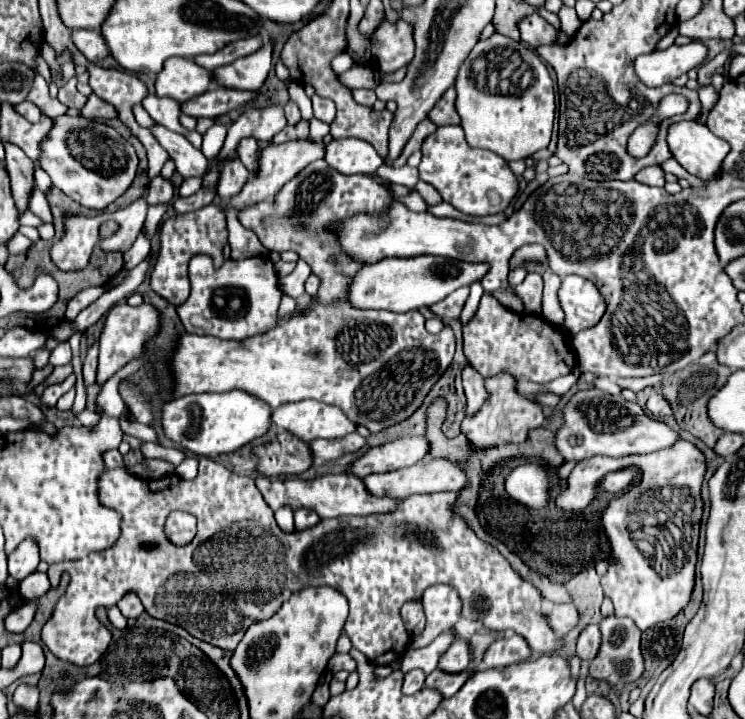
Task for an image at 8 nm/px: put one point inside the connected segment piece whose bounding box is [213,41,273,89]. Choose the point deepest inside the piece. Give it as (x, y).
(250, 72)

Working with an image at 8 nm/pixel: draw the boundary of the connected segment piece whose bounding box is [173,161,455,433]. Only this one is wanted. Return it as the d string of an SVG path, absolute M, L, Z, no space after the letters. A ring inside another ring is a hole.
M315 161L307 165L293 181L277 193L273 201L261 201L261 205L253 205L253 209L245 209L245 213L239 213L239 221L243 227L251 229L259 241L269 251L295 251L303 261L307 261L313 269L313 273L321 279L319 291L315 299L307 307L299 307L297 313L293 313L291 319L283 321L269 333L263 333L261 337L253 337L253 341L221 341L217 337L199 337L185 333L179 341L179 349L173 355L173 371L175 371L175 393L187 395L187 393L205 393L205 391L231 391L231 389L243 389L265 403L269 403L273 409L277 409L283 403L297 403L303 399L315 399L329 405L337 405L343 409L345 415L351 417L351 421L357 421L357 425L365 425L369 431L379 433L391 425L397 425L413 415L423 405L427 393L431 387L439 381L439 377L449 367L453 353L455 353L455 335L449 325L441 329L441 333L431 335L425 329L425 317L413 309L407 313L393 313L383 309L357 309L349 303L349 283L353 281L355 273L363 267L361 261L349 257L341 245L337 235L337 223L341 223L345 217L353 217L357 213L387 213L391 209L393 197L385 187L375 183L367 175L341 175L335 169L329 169L323 161ZM399 353L405 353L403 359L415 359L415 379L413 379L413 397L403 397L393 403L385 403L385 409L359 409L355 393L359 391L365 377L371 377L383 369L393 357Z

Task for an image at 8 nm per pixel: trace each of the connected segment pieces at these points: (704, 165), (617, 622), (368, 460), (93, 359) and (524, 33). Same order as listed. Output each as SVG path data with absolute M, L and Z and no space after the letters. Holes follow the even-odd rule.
M681 121L671 125L667 143L673 157L689 173L703 181L713 181L721 175L723 159L729 153L729 143L713 135L697 121Z
M615 615L601 619L599 629L601 629L603 641L601 641L599 655L589 665L589 675L595 675L597 679L607 681L609 685L625 685L625 683L637 681L645 671L645 663L641 659L641 631L633 625L633 621L617 619ZM619 663L621 663L621 675L619 675Z
M403 437L381 447L371 447L351 465L351 471L359 477L367 477L369 473L387 473L415 465L427 453L429 441L425 437Z
M93 343L89 347L89 353L85 357L85 363L83 363L83 381L85 381L85 387L93 385L95 383L95 371L97 371L97 343Z
M537 13L525 17L519 23L519 29L521 29L521 41L525 41L533 49L537 49L539 45L555 45L559 37L559 29L555 29L543 17L537 17Z

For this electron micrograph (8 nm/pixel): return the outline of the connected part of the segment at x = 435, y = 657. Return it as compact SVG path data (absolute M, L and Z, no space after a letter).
M453 629L441 633L431 645L423 647L423 649L415 649L415 651L407 651L403 655L403 663L401 663L401 671L409 673L411 669L423 669L427 675L431 671L437 669L437 663L441 659L441 655L451 647L451 643L457 639L457 633Z

